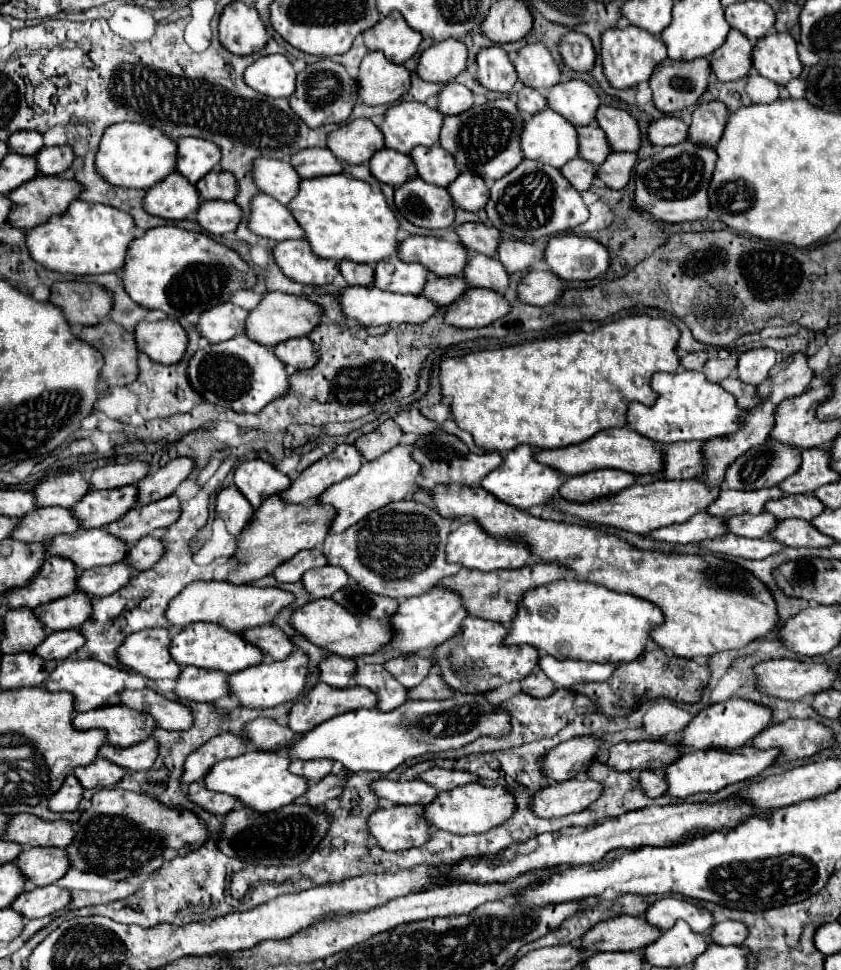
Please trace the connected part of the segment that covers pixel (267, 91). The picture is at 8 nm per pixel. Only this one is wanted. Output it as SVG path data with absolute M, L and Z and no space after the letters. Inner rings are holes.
M264 55L246 73L246 83L268 97L290 97L296 89L296 71L284 55Z

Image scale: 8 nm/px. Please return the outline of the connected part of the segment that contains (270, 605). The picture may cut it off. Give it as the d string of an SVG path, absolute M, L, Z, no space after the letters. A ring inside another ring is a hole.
M196 581L184 587L182 593L170 601L166 609L166 617L170 625L180 629L196 621L204 621L204 623L216 623L228 631L240 633L250 627L270 625L272 619L278 615L278 611L290 603L294 603L294 595L278 587L260 589L254 585L232 585L228 581Z

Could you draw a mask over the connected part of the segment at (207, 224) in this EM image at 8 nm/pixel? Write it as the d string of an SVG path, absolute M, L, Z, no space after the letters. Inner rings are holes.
M204 201L196 213L196 221L208 235L234 233L242 219L242 209L234 201Z

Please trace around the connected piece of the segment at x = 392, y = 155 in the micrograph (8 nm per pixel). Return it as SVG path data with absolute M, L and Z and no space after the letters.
M392 149L378 151L370 159L370 171L378 181L388 183L392 187L400 187L402 183L406 183L418 175L412 157L404 155L404 153L396 153Z

